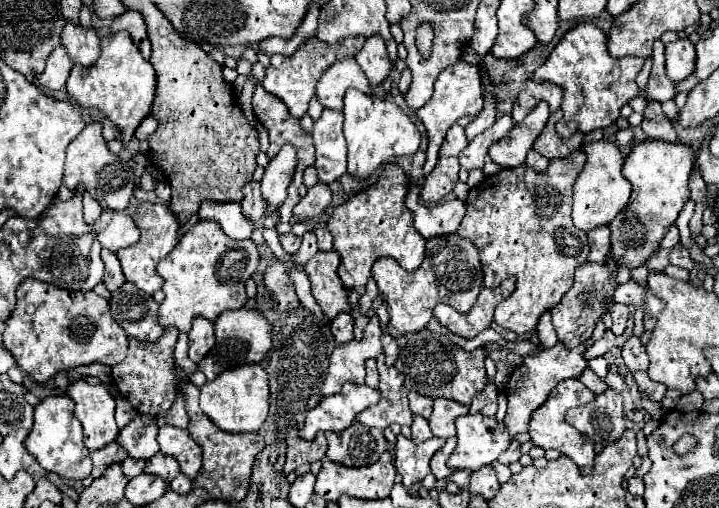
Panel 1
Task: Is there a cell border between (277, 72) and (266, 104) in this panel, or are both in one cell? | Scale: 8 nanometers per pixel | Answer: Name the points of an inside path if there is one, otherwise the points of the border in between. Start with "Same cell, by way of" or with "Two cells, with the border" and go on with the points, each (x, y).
Two cells, with the border (261, 85), (268, 93), (275, 95), (284, 103), (293, 118), (300, 120)

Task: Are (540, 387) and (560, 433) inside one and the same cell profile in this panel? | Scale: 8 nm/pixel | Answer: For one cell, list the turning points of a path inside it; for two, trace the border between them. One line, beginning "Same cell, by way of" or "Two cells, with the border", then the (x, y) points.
Two cells, with the border (528, 432), (532, 415), (544, 405), (551, 392), (556, 388), (556, 385), (564, 382), (566, 379), (579, 378)

